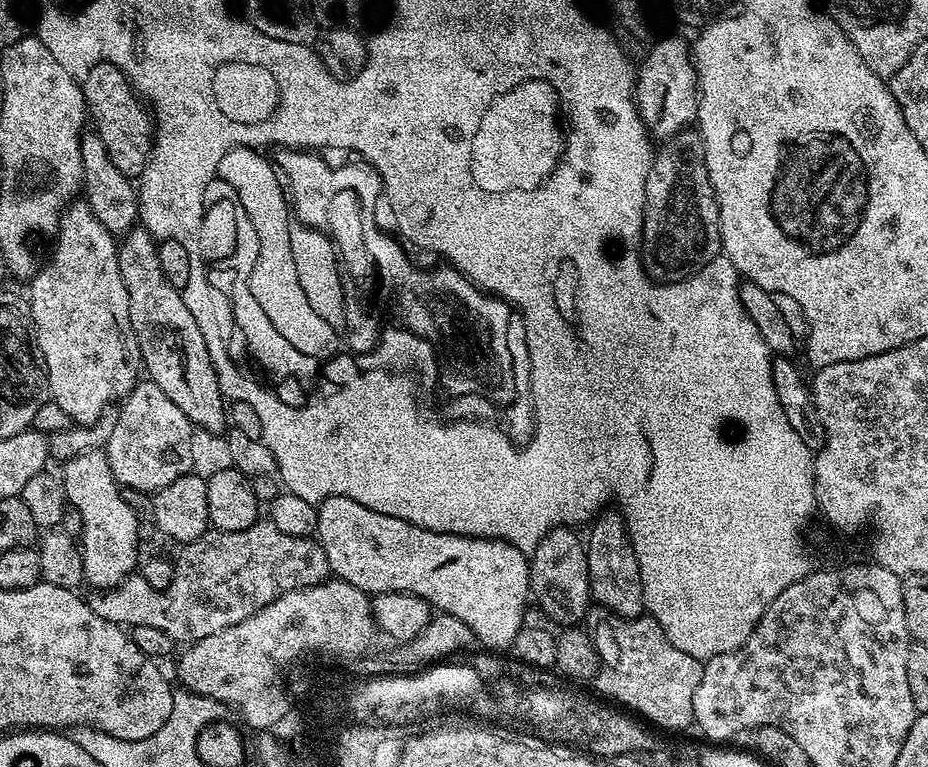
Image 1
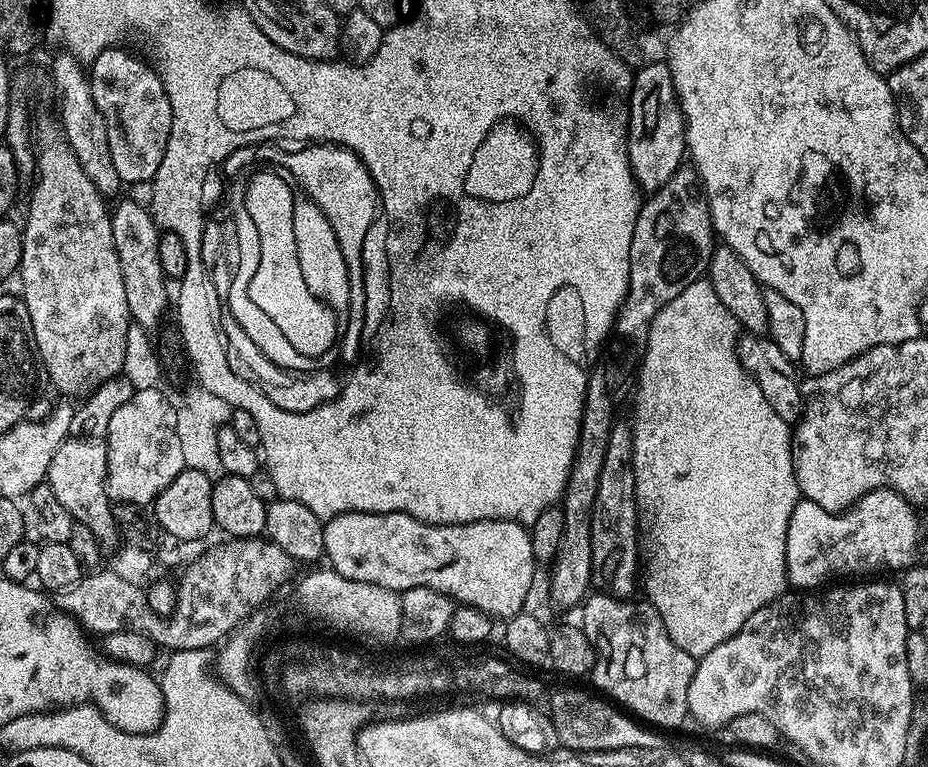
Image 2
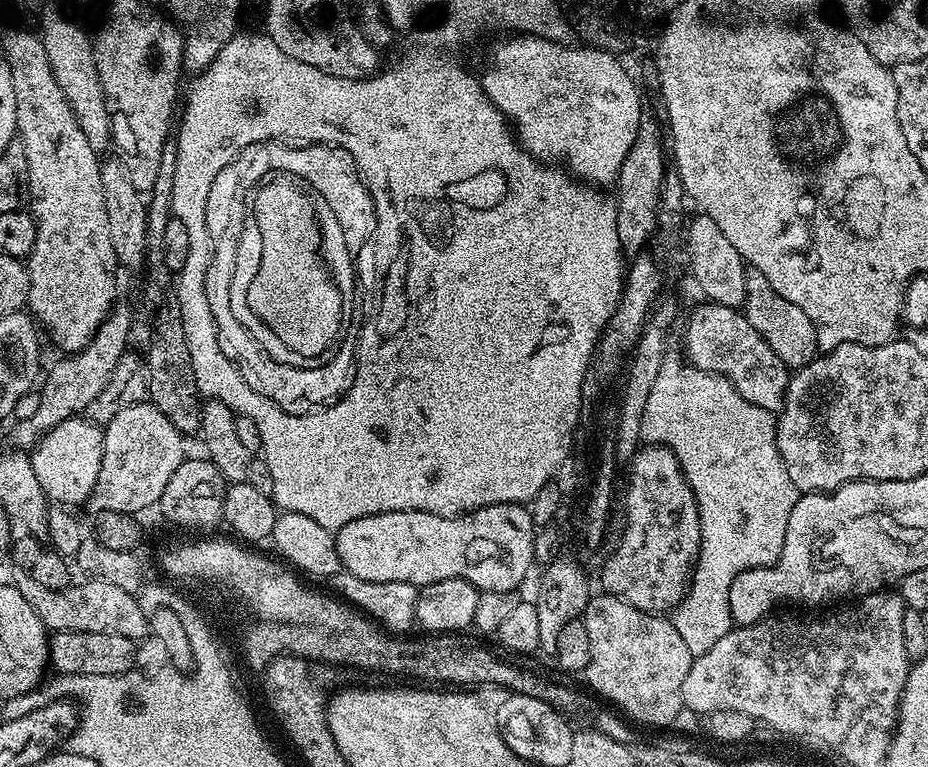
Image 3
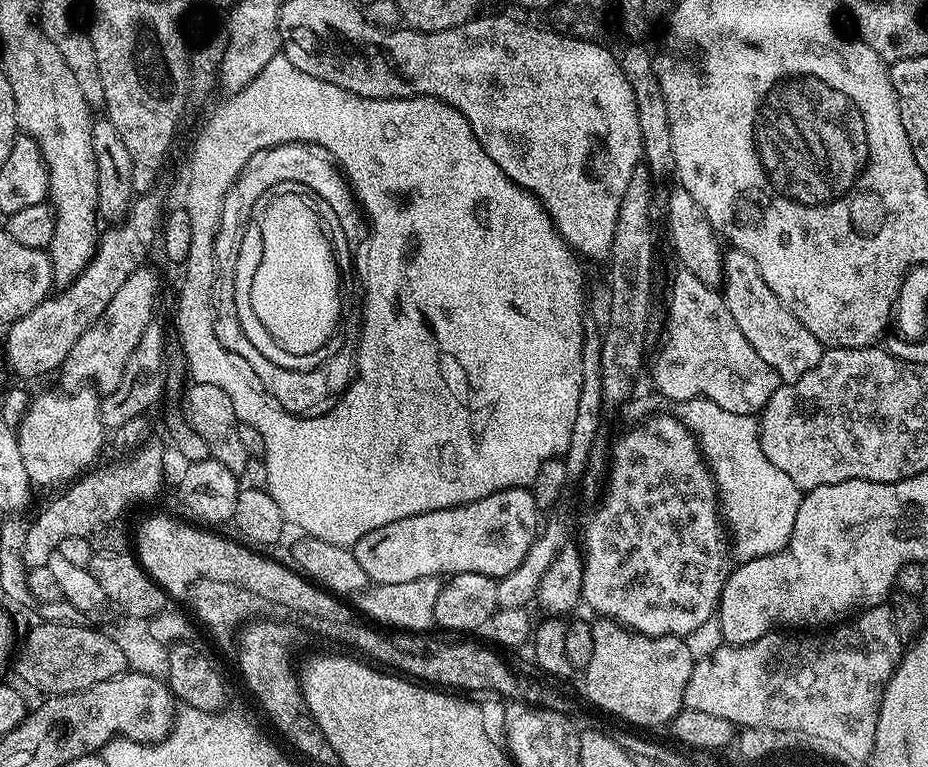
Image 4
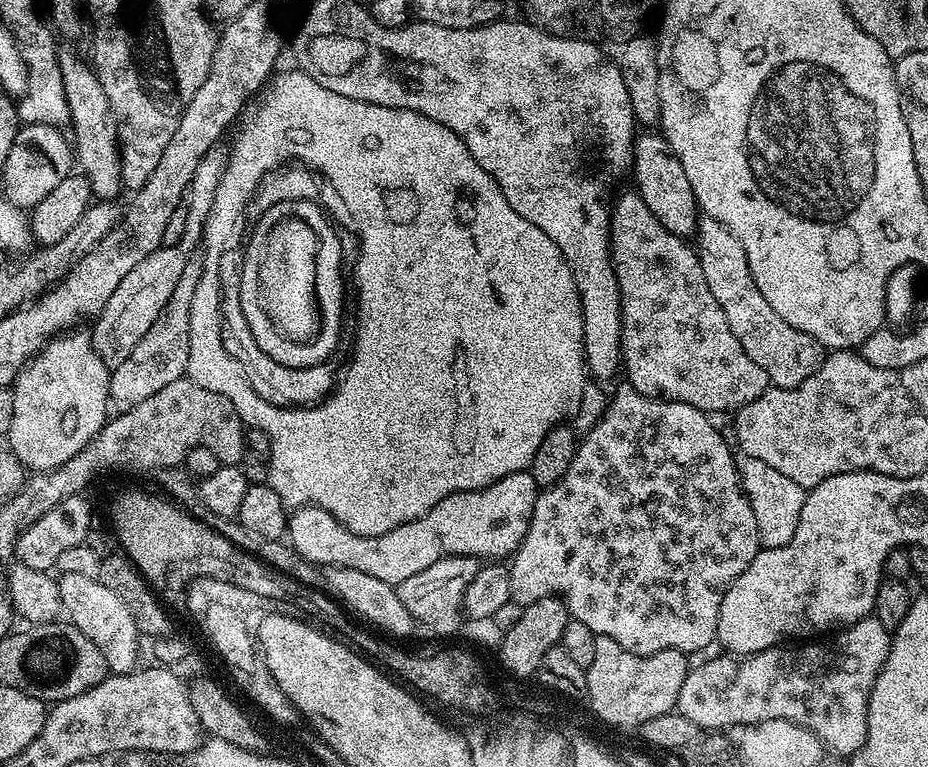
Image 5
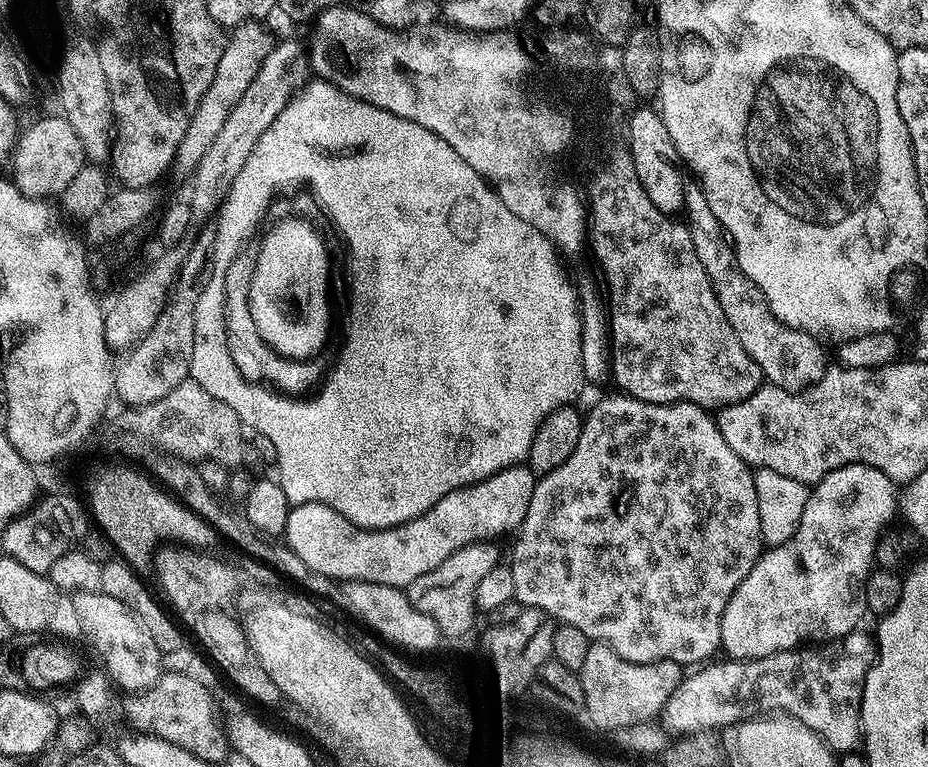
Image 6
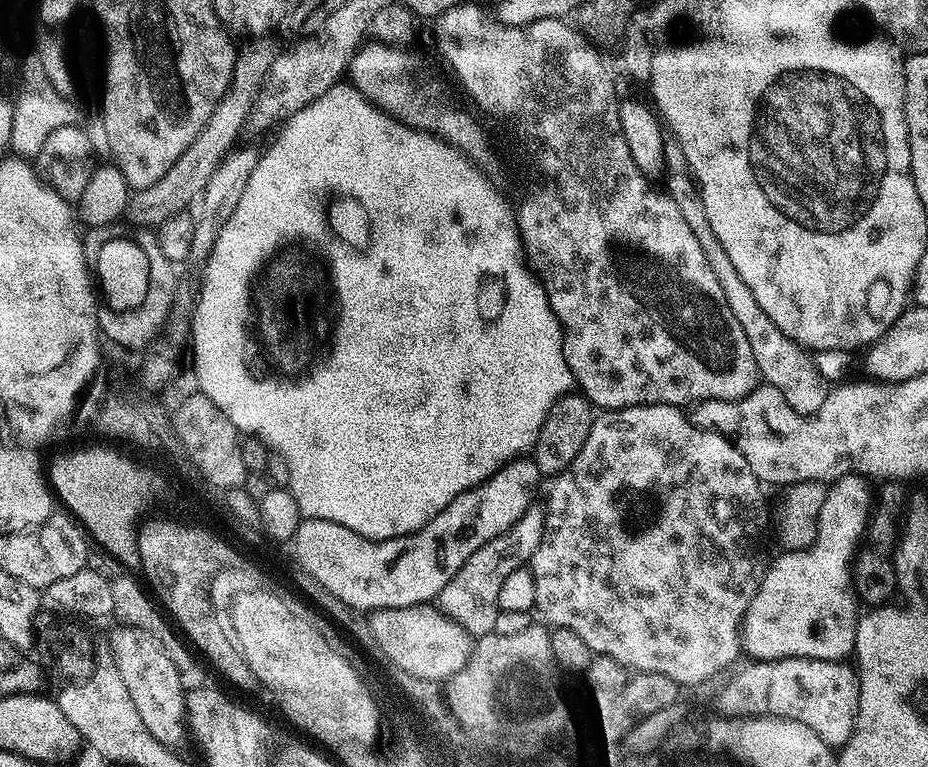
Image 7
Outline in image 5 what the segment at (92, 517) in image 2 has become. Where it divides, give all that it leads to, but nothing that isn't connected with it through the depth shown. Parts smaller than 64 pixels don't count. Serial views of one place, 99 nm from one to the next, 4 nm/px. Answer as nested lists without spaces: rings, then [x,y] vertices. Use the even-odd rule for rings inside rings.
[[[68,330],[48,341],[36,356],[19,372],[11,386],[13,417],[6,435],[7,447],[25,469],[49,472],[62,462],[70,462],[74,454],[82,451],[100,433],[110,419],[110,369],[99,357],[87,331]]]

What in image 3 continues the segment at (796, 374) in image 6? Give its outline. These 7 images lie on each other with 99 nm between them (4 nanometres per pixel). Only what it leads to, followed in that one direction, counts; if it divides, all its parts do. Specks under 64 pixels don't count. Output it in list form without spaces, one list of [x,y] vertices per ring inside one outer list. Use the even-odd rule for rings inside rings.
[[[748,268],[746,298],[742,311],[744,317],[750,322],[750,326],[754,326],[754,330],[758,330],[762,338],[766,338],[766,346],[770,346],[770,350],[774,350],[774,354],[782,358],[782,362],[788,369],[804,368],[816,359],[818,355],[816,327],[812,325],[810,318],[806,318],[803,310],[798,310],[794,302],[786,302],[786,298],[782,298],[782,294],[778,294],[778,290],[774,290],[774,286],[766,282],[762,270]]]

